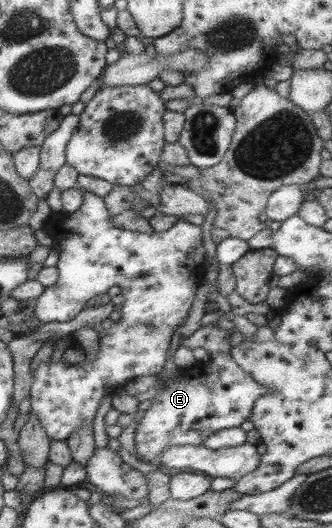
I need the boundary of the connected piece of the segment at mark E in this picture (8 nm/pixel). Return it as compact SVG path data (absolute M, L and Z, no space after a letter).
M214 322L197 328L183 339L183 344L189 348L203 347L209 359L178 369L167 378L154 374L160 389L145 403L143 416L135 429L135 452L143 458L139 461L153 464L157 455L171 445L202 445L209 435L240 427L251 415L254 401L259 395L265 395L266 389L233 361L229 335L229 331L218 328Z

